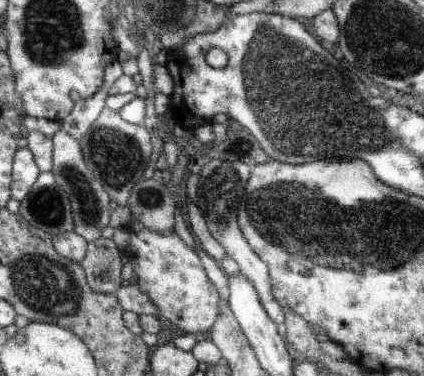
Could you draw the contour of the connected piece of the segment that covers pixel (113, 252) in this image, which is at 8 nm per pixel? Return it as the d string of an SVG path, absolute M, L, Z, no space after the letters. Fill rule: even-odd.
M100 236L87 244L84 259L79 264L90 290L114 295L125 284L121 279L118 252L110 238Z

